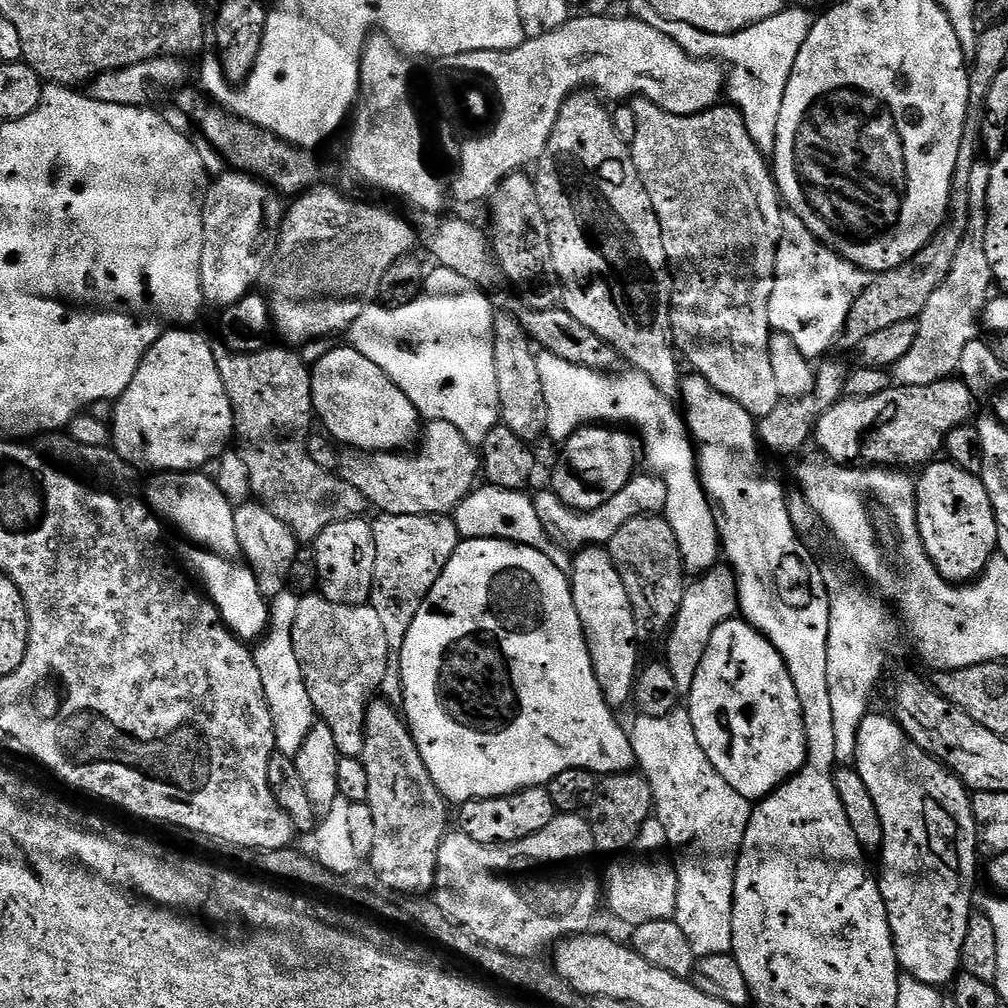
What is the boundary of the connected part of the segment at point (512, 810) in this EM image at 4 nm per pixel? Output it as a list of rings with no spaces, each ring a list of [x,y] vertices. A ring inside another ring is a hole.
[[[547,787],[527,788],[514,794],[506,794],[498,798],[482,798],[459,805],[454,820],[459,831],[465,832],[474,842],[479,844],[509,844],[522,838],[530,838],[530,834],[538,834],[538,830],[546,830],[552,819],[557,816],[556,807],[550,798]]]

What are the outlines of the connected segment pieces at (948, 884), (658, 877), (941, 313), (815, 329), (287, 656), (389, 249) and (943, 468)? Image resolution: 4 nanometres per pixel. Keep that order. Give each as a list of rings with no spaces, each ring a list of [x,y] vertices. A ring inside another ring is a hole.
[[[865,715],[861,725],[858,726],[857,750],[854,761],[854,769],[866,784],[870,798],[873,799],[874,806],[878,810],[878,817],[881,818],[882,838],[884,844],[881,846],[878,859],[880,859],[880,872],[878,871],[878,883],[880,893],[886,901],[888,911],[888,921],[892,931],[892,941],[896,947],[896,962],[907,975],[913,976],[918,982],[931,984],[933,986],[951,985],[961,971],[960,955],[962,954],[962,942],[966,940],[966,930],[968,929],[968,919],[974,914],[972,908],[972,879],[976,876],[976,856],[978,857],[978,841],[976,838],[976,819],[972,813],[972,798],[969,789],[964,787],[964,783],[957,778],[950,769],[945,768],[940,761],[934,759],[926,750],[922,750],[908,737],[899,724],[891,715],[872,716]]]
[[[650,818],[640,827],[636,839],[635,851],[640,851],[644,856],[628,856],[620,860],[608,872],[606,880],[606,908],[613,912],[620,920],[625,920],[628,926],[635,926],[651,920],[671,920],[676,914],[676,886],[678,872],[664,860],[652,856],[655,852],[665,851],[668,839],[662,822]]]
[[[978,162],[970,170],[970,226],[962,246],[958,246],[958,255],[954,257],[954,266],[946,274],[946,282],[934,290],[930,302],[915,321],[916,337],[910,350],[898,361],[894,369],[897,385],[930,386],[930,382],[955,377],[960,370],[962,354],[972,340],[977,339],[982,328],[984,305],[990,299],[988,287],[993,287],[990,258],[986,258],[986,226],[988,225],[988,187],[992,164]]]
[[[785,211],[768,323],[779,335],[789,337],[810,362],[819,361],[829,355],[832,343],[841,339],[850,310],[869,279],[869,273],[863,268],[843,260],[821,240],[814,238],[814,234],[806,230],[802,218]]]
[[[285,590],[271,597],[268,606],[268,629],[255,641],[252,657],[258,666],[258,675],[262,677],[262,690],[270,706],[270,718],[274,722],[276,752],[281,756],[296,757],[306,740],[306,734],[318,722],[310,694],[306,694],[306,682],[294,654],[294,618],[298,618],[298,606],[301,597],[292,590]]]
[[[324,186],[313,187],[311,192],[305,192],[293,199],[287,205],[284,221],[280,227],[280,237],[278,246],[270,258],[270,262],[264,271],[262,281],[262,295],[268,300],[268,305],[272,311],[272,326],[275,335],[280,335],[285,345],[300,346],[296,344],[308,344],[311,340],[320,340],[323,336],[332,336],[335,332],[347,333],[351,329],[352,323],[359,318],[367,308],[373,307],[377,303],[380,295],[380,283],[382,274],[394,266],[402,257],[409,255],[413,251],[412,247],[417,247],[418,233],[411,223],[408,224],[400,216],[395,216],[392,212],[387,212],[384,208],[379,208],[376,204],[363,204],[360,200],[351,200],[348,196],[343,196],[340,192],[335,192],[332,188],[320,188]]]
[[[940,462],[929,463],[916,480],[916,525],[920,540],[924,544],[924,552],[942,579],[951,580],[954,584],[972,582],[984,571],[989,558],[998,548],[998,526],[990,494],[979,475],[962,470],[951,462],[936,463]]]

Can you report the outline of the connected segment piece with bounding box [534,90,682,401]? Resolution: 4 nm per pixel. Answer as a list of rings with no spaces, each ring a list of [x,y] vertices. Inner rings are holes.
[[[577,90],[573,92],[562,106],[562,110],[558,114],[558,122],[554,122],[554,130],[551,138],[546,142],[546,150],[534,165],[538,202],[542,206],[542,214],[546,218],[548,237],[550,238],[552,269],[555,270],[556,278],[560,281],[562,307],[570,314],[574,314],[574,318],[578,318],[578,322],[582,322],[582,326],[586,326],[586,330],[594,330],[594,334],[598,334],[598,338],[602,338],[602,342],[614,346],[614,350],[619,352],[625,361],[629,360],[632,363],[629,365],[635,371],[641,372],[643,376],[650,378],[650,382],[654,382],[654,386],[658,386],[658,390],[663,396],[670,401],[675,401],[680,395],[682,371],[680,372],[681,361],[678,359],[678,353],[672,342],[670,314],[672,313],[672,282],[674,277],[668,266],[666,246],[662,246],[662,226],[658,222],[658,214],[650,202],[650,194],[646,194],[646,186],[642,186],[642,178],[634,166],[630,145],[622,142],[622,138],[618,138],[618,134],[614,131],[612,112],[609,109],[604,109],[600,103],[602,103],[601,97],[591,91]]]

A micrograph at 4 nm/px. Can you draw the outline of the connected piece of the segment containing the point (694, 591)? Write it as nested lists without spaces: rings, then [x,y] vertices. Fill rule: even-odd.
[[[717,563],[709,572],[697,575],[693,580],[696,581],[693,584],[691,581],[685,587],[682,606],[678,606],[678,614],[672,619],[672,626],[666,633],[668,645],[662,656],[663,663],[668,665],[674,686],[681,694],[687,694],[694,686],[698,666],[702,666],[702,654],[706,654],[706,646],[710,646],[714,630],[718,630],[722,622],[733,619],[740,607],[736,576],[727,563]]]

